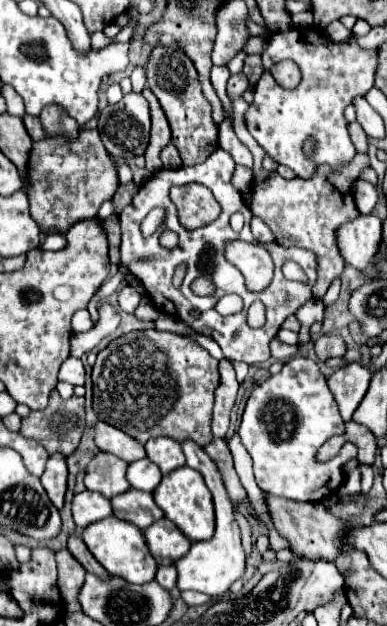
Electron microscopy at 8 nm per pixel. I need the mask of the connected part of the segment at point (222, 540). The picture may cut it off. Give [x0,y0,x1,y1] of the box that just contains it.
[176,440,246,598]

